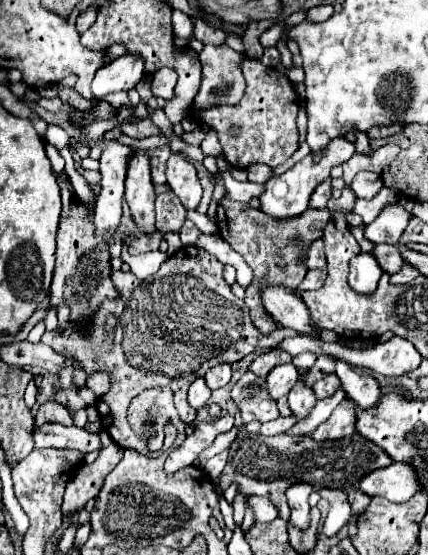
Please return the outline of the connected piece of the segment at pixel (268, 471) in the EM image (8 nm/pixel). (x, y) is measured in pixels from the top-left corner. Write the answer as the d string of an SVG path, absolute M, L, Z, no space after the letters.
M239 431L237 439L231 443L229 447L229 459L227 465L223 469L223 473L215 479L215 483L219 483L219 489L225 491L231 483L237 483L239 489L245 495L263 495L267 497L279 511L279 517L287 521L287 515L291 515L291 509L287 507L287 499L285 499L285 489L293 483L309 483L315 489L319 487L339 487L339 489L349 489L355 487L359 483L359 479L379 467L387 467L391 463L389 455L385 451L381 451L379 447L375 447L375 443L363 439L359 433L351 435L351 437L343 437L337 441L327 441L327 443L317 443L311 437L289 437L289 435L275 435L275 437L263 437L261 433L247 433L247 431Z

